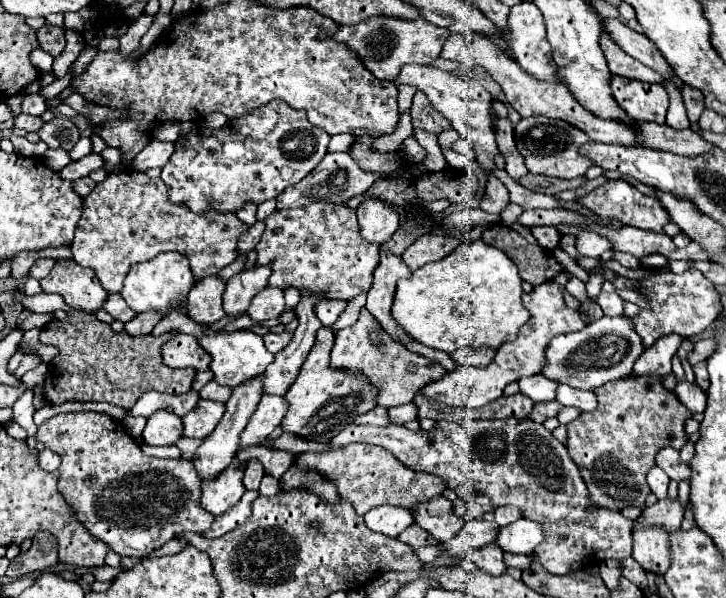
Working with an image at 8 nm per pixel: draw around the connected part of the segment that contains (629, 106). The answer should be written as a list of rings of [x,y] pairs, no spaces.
[[[612,75],[612,95],[634,121],[664,123],[668,93],[658,83],[642,83]]]

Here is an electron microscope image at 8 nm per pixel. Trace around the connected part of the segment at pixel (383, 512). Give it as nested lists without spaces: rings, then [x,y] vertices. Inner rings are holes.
[[[374,507],[370,513],[364,515],[366,527],[374,533],[382,533],[386,537],[398,537],[406,527],[414,523],[414,517],[404,507]]]

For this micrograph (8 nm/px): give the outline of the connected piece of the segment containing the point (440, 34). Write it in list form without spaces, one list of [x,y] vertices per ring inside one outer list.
[[[370,17],[356,25],[338,25],[338,29],[330,35],[326,35],[334,41],[344,43],[350,51],[358,55],[358,59],[368,67],[368,71],[378,79],[394,81],[400,73],[400,69],[408,63],[432,63],[440,57],[442,47],[446,39],[450,37],[450,31],[444,27],[436,27],[432,23],[426,23],[424,19],[394,19],[394,17]]]

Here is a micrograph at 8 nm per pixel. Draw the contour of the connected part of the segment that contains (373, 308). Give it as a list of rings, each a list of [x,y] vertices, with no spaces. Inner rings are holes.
[[[382,251],[380,263],[374,269],[374,285],[368,291],[368,303],[366,303],[366,309],[372,313],[374,319],[380,321],[384,331],[388,331],[390,335],[396,333],[400,339],[410,339],[410,337],[396,325],[396,321],[392,319],[390,307],[394,301],[394,291],[396,291],[398,279],[404,279],[410,275],[412,275],[412,271],[404,267],[404,261],[400,255]]]

